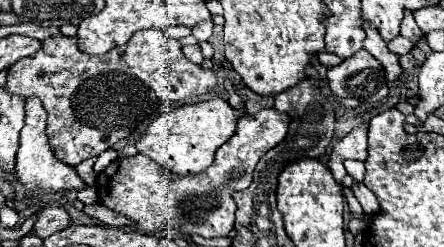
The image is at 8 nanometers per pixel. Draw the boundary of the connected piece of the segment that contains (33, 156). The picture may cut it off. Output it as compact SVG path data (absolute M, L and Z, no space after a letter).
M28 98L26 100L26 122L24 122L24 128L20 132L20 148L18 148L18 154L16 154L16 176L18 176L18 182L24 184L24 188L28 192L44 192L44 194L90 188L78 176L78 172L72 166L60 162L52 154L52 148L48 146L48 138L46 138L44 128L46 128L46 110L40 106L38 98Z

